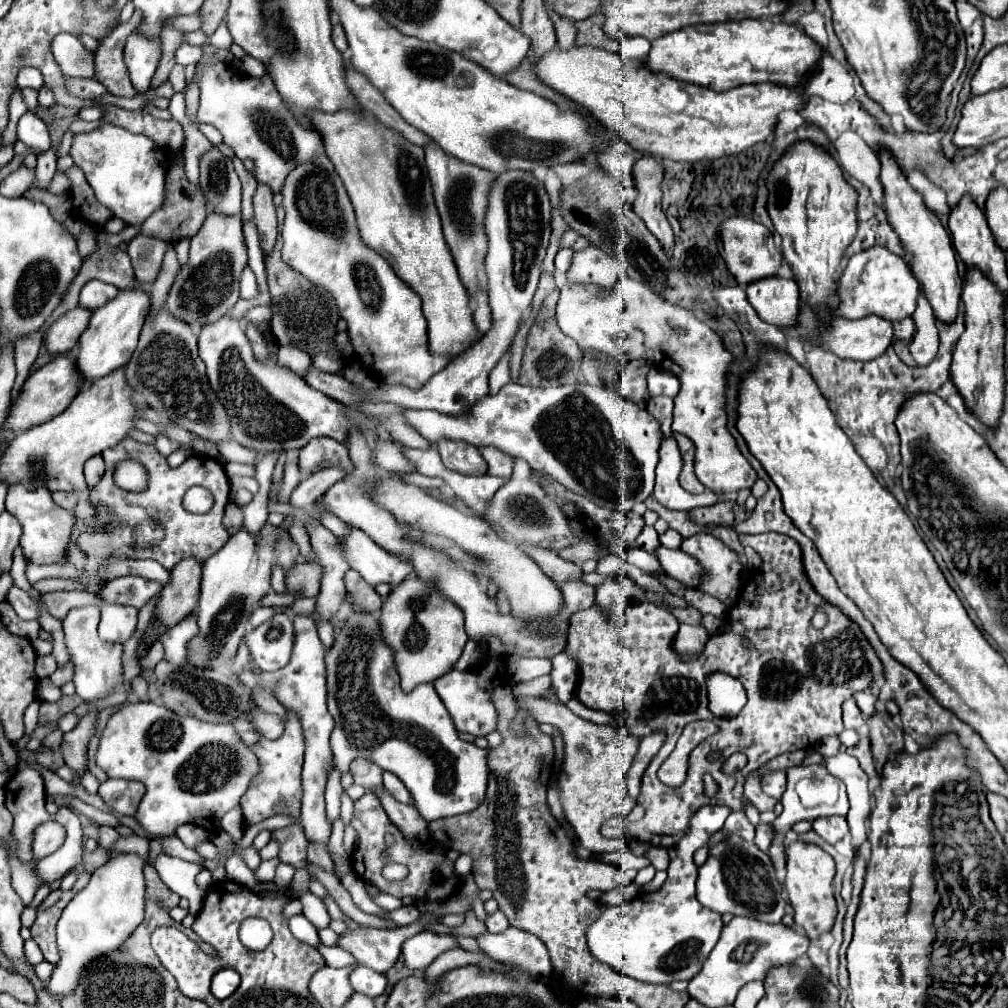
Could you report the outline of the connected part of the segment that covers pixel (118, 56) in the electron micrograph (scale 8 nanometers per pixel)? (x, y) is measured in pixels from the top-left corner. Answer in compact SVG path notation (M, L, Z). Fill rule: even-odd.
M134 12L130 22L116 26L112 34L108 34L100 42L100 48L96 52L96 80L102 82L108 88L108 92L114 96L124 96L124 98L136 96L136 90L128 78L126 64L122 60L122 52L124 52L126 38L140 24L140 18L142 14Z

